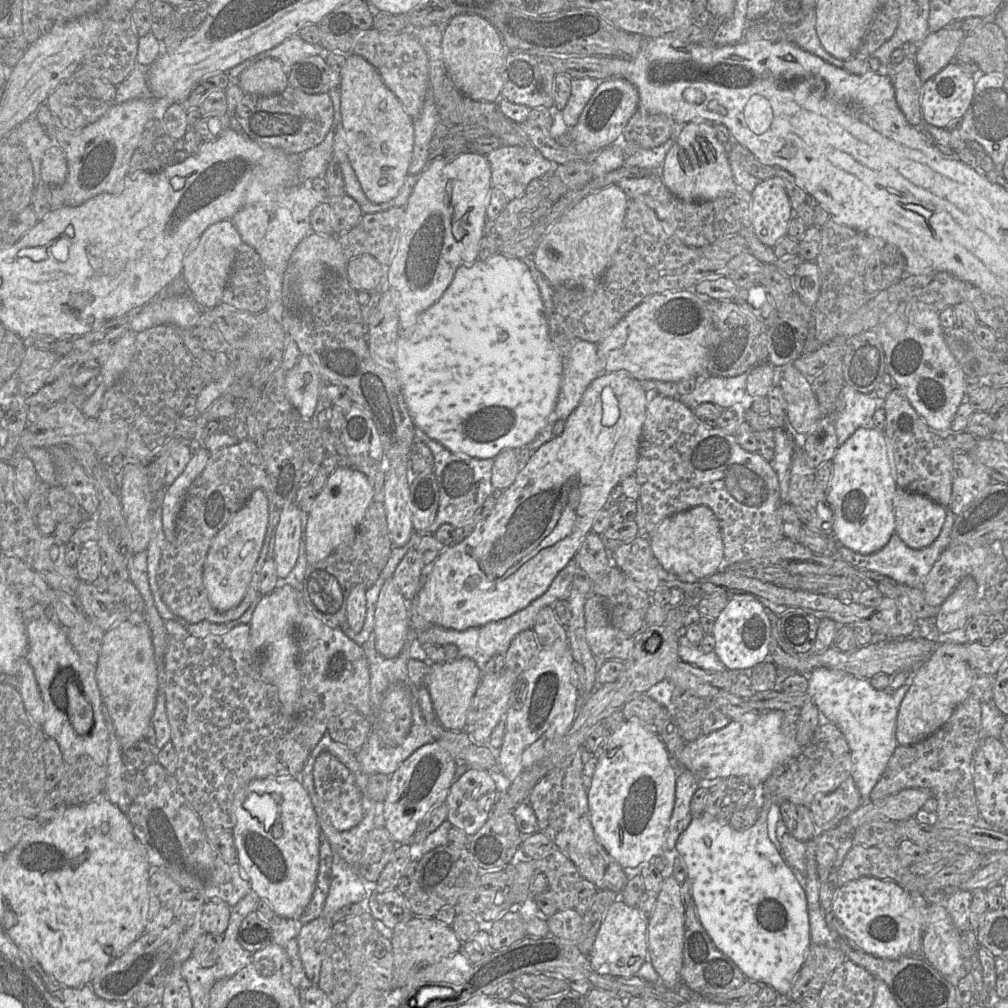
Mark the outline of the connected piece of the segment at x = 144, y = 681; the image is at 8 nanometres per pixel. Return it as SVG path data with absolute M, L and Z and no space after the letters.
M123 621L105 632L96 666L96 680L121 748L126 750L143 738L151 725L156 704L158 672L151 631L146 621Z

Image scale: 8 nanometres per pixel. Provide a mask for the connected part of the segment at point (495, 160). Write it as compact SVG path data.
M504 145L486 157L490 163L492 187L500 189L508 201L523 196L531 180L560 165L545 158L535 147Z

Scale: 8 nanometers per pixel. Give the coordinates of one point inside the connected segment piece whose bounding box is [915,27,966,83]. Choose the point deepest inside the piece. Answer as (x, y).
(938, 49)

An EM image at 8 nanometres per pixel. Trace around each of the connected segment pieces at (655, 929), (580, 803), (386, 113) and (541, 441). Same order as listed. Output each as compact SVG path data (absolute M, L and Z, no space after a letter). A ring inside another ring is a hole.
M673 876L663 879L656 896L655 906L647 921L648 960L659 975L659 980L667 989L675 989L682 984L682 949L684 935L684 907L679 883Z
M580 748L546 773L531 790L527 802L537 818L539 831L548 836L555 848L569 858L582 878L592 882L598 890L611 890L620 894L629 879L629 873L609 855L596 838L589 815L587 789L582 784L584 763L581 753Z
M351 53L340 76L340 110L346 132L348 158L365 196L375 204L394 199L407 176L414 148L414 120L385 85L378 71Z
M499 252L499 253L496 253L496 254L494 254L494 255L492 255L492 256L490 256L490 257L489 257L489 258L487 258L487 259L486 259L486 260L479 260L479 259L478 259L478 260L476 260L476 261L475 261L475 262L474 262L474 263L473 263L473 264L472 264L472 266L471 266L471 267L466 267L466 266L464 266L464 265L461 265L461 266L460 266L460 267L459 267L459 268L458 268L458 269L457 269L457 270L456 270L456 272L455 272L455 275L454 275L454 278L453 278L453 280L452 280L452 282L451 282L451 284L450 284L450 286L449 286L449 287L448 287L448 289L447 289L447 290L446 290L446 292L445 292L445 293L444 293L444 294L443 294L443 295L442 295L442 296L441 296L441 298L440 298L440 299L439 299L439 300L438 300L438 301L437 301L437 302L435 302L435 303L434 303L434 304L433 304L433 305L432 305L432 306L431 306L431 307L429 307L429 308L428 308L428 309L427 309L427 310L425 310L425 311L424 311L424 312L423 312L423 313L422 313L422 315L421 315L421 316L420 316L420 319L419 319L419 321L418 321L418 323L417 323L417 324L416 324L416 325L415 325L415 326L414 326L414 327L413 327L413 328L412 328L412 329L411 329L411 330L405 330L405 331L401 331L401 335L400 335L400 336L399 336L399 337L398 337L398 340L397 340L397 352L396 352L396 356L395 356L395 365L396 365L396 367L397 367L397 370L398 370L398 380L399 380L399 382L400 382L400 386L401 386L401 389L402 389L402 393L403 393L403 396L404 396L404 400L405 400L405 403L406 403L406 406L407 406L407 409L408 409L408 411L409 411L409 414L410 414L410 416L411 416L411 418L412 418L412 421L413 421L413 423L414 423L414 426L415 426L415 427L417 427L417 428L419 428L419 429L421 429L421 430L423 430L423 431L424 431L424 432L425 432L425 433L426 433L426 434L427 434L427 436L428 436L428 437L430 437L430 438L432 438L432 439L434 439L434 440L436 440L436 441L437 441L437 442L439 442L439 443L440 443L440 444L442 444L442 445L443 445L443 446L444 446L444 447L445 447L445 448L446 448L446 449L448 449L448 450L449 450L449 451L450 451L450 452L453 452L453 453L456 453L456 454L464 454L464 455L467 455L467 456L470 456L470 457L472 457L472 458L477 458L477 459L487 459L487 458L491 458L491 459L494 459L494 458L495 458L495 457L496 457L496 456L497 456L497 455L498 455L498 454L499 454L499 453L500 453L500 452L501 452L501 451L503 451L503 450L508 450L508 449L516 449L516 448L520 448L520 447L527 447L527 448L528 448L528 449L529 449L529 451L533 451L533 452L532 452L532 454L531 454L531 456L530 456L530 457L529 457L529 459L528 459L528 461L529 461L529 460L530 460L530 458L531 458L531 457L532 457L532 455L533 455L533 454L534 454L534 453L535 453L535 452L536 452L536 451L537 451L537 450L538 450L538 449L539 449L539 448L540 448L540 447L541 447L541 446L542 446L542 445L544 445L544 444L546 444L546 443L547 443L547 442L549 442L549 441L550 441L550 440L552 440L552 439L553 439L553 438L554 438L554 437L555 437L555 436L553 436L553 425L554 425L554 424L555 424L555 422L557 422L557 421L565 421L565 420L567 420L567 418L568 418L568 417L569 417L569 416L570 416L570 415L571 415L571 413L572 413L572 412L573 412L573 411L574 411L574 410L575 410L575 409L576 409L576 408L577 408L577 407L578 407L578 405L579 405L579 404L580 404L580 402L581 402L581 399L582 399L582 397L583 397L583 396L584 396L584 394L585 394L585 392L586 392L586 390L587 390L587 389L588 389L588 388L589 388L589 387L591 387L591 385L592 385L592 384L593 384L593 382L594 382L594 381L595 381L595 380L596 380L596 379L597 379L597 378L598 378L598 376L599 376L599 375L600 375L600 374L601 374L601 373L602 373L602 372L603 372L603 363L602 363L602 359L601 359L601 349L600 349L600 345L599 345L599 342L590 342L590 341L586 341L586 340L582 340L582 339L581 339L581 340L578 340L578 341L577 341L577 342L576 342L576 344L575 344L575 345L574 345L574 346L573 346L573 348L572 348L572 350L571 350L571 351L570 351L570 353L569 353L569 354L568 354L568 355L567 355L567 356L566 356L566 357L565 357L565 358L562 358L562 357L561 357L561 356L560 356L560 354L559 354L559 353L558 353L558 352L557 352L557 351L556 351L556 349L555 349L555 348L554 348L554 347L553 347L553 345L552 345L552 343L551 343L551 341L550 341L550 337L549 337L549 325L548 325L548 319L547 319L547 314L546 314L546 309L545 309L545 308L544 308L544 304L543 304L543 300L542 300L542 298L541 298L541 294L540 294L540 290L539 290L539 287L538 287L538 285L537 285L537 283L536 283L536 281L535 281L535 279L534 279L534 278L533 278L533 276L532 276L532 274L531 274L531 272L530 272L530 270L529 270L529 268L528 268L528 266L527 266L527 265L526 265L526 263L524 263L524 262L523 262L523 261L522 261L522 260L521 260L521 259L519 259L519 258L511 258L511 257L506 257L506 256L504 256L504 255L503 255L503 254L501 254L501 253L500 253L500 252Z

